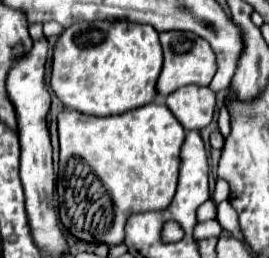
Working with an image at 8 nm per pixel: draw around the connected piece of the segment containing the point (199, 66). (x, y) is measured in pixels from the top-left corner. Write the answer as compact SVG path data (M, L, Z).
M160 32L160 42L164 48L164 66L158 78L158 94L166 96L186 84L208 86L216 74L216 58L210 50L210 44L204 38L198 38L190 32Z

